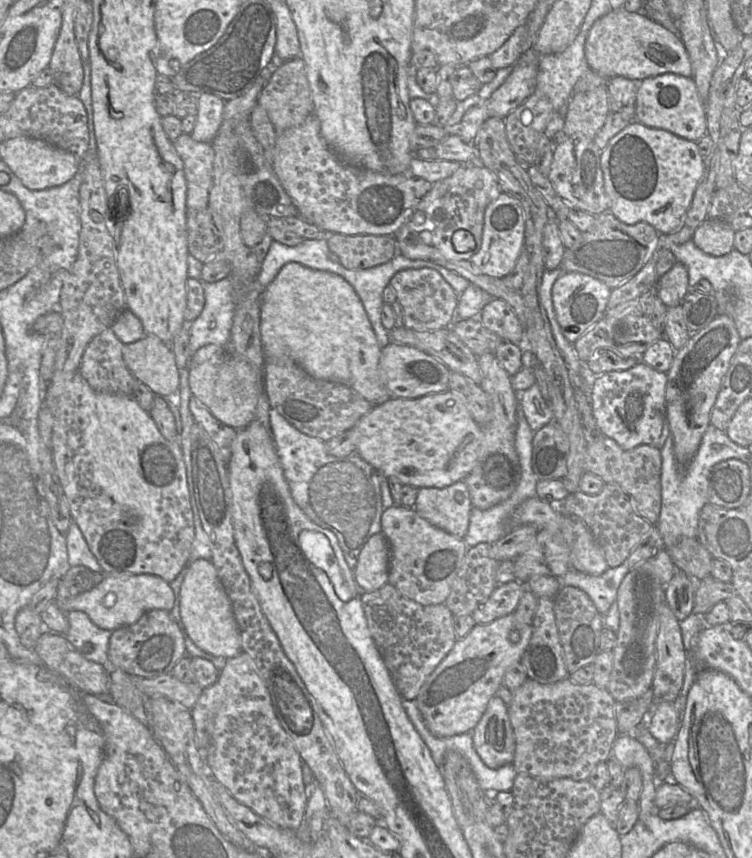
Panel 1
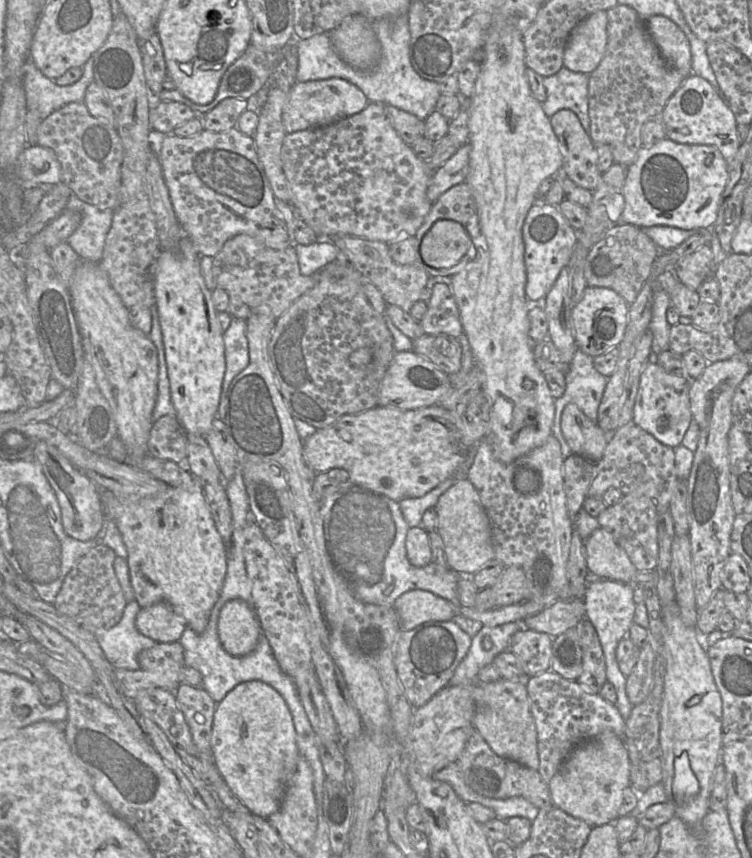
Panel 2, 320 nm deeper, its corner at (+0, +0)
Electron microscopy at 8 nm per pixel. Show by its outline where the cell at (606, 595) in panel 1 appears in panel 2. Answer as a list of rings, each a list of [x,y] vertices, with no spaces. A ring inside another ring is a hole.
[[[590,573],[587,575],[587,586],[584,594],[585,617],[592,622],[597,631],[605,656],[607,681],[612,683],[616,690],[617,701],[615,705],[625,721],[630,717],[633,705],[626,693],[627,677],[619,668],[616,649],[619,642],[628,635],[630,627],[634,624],[636,603],[633,589],[633,586],[628,583],[599,578]]]

